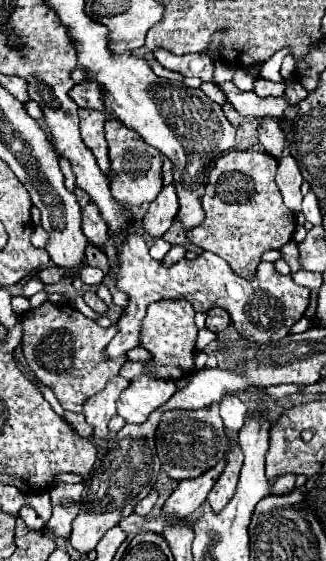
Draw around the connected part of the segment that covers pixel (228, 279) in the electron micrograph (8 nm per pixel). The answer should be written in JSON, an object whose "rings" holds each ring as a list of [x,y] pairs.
{"rings":[[[132,222],[128,226],[128,242],[122,244],[118,250],[120,250],[118,288],[130,296],[130,302],[124,308],[122,318],[118,320],[118,334],[106,348],[106,356],[110,358],[126,354],[128,350],[140,344],[138,342],[140,324],[144,320],[144,312],[148,304],[164,298],[168,300],[186,298],[196,312],[208,312],[216,306],[224,308],[228,310],[232,324],[236,326],[240,336],[258,344],[272,344],[288,336],[292,326],[304,316],[310,302],[310,290],[298,286],[292,280],[292,276],[284,276],[276,272],[272,262],[262,262],[258,266],[254,280],[244,280],[236,276],[232,268],[212,252],[202,252],[194,260],[180,260],[178,264],[166,268],[148,254],[148,246],[142,234],[138,234],[132,228]]]}

